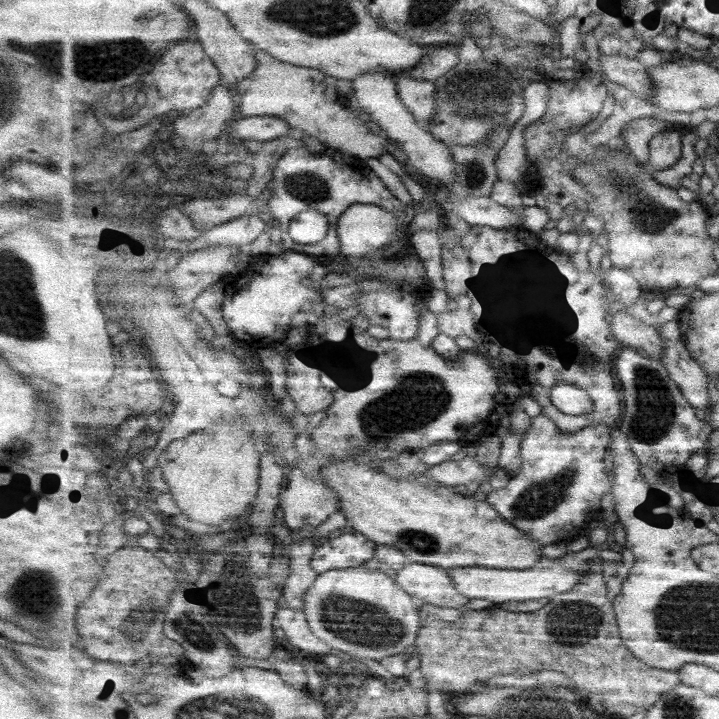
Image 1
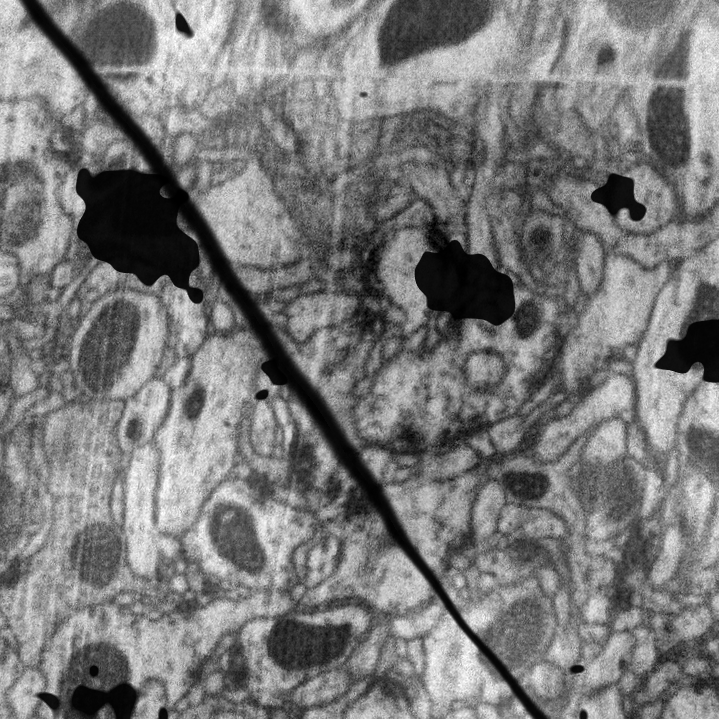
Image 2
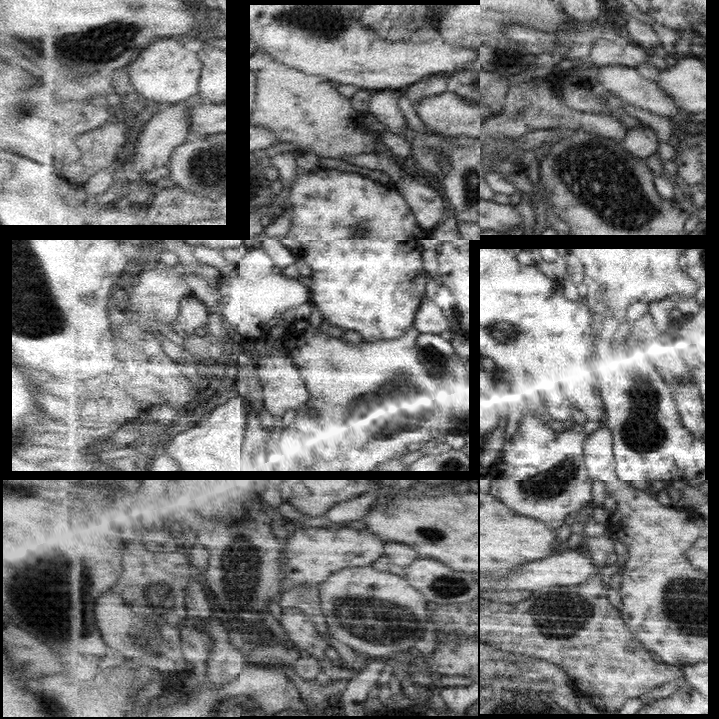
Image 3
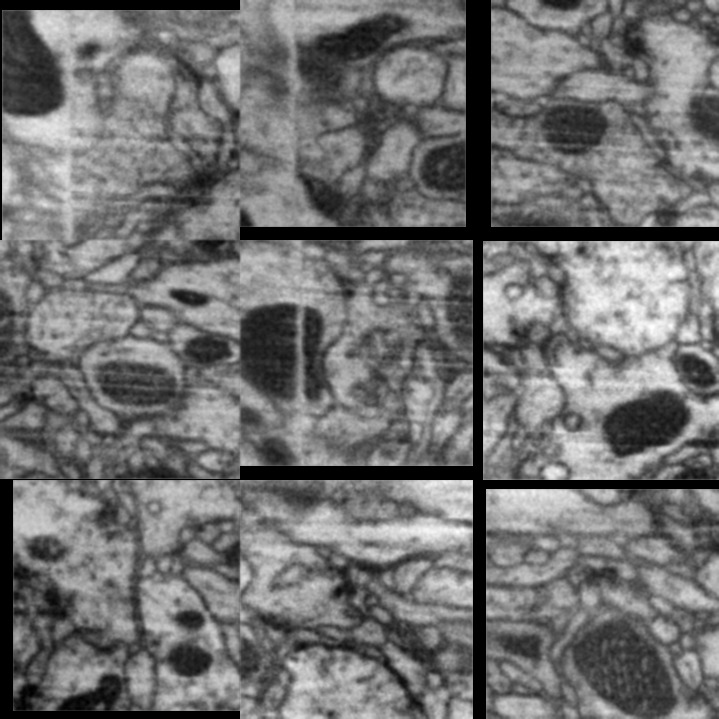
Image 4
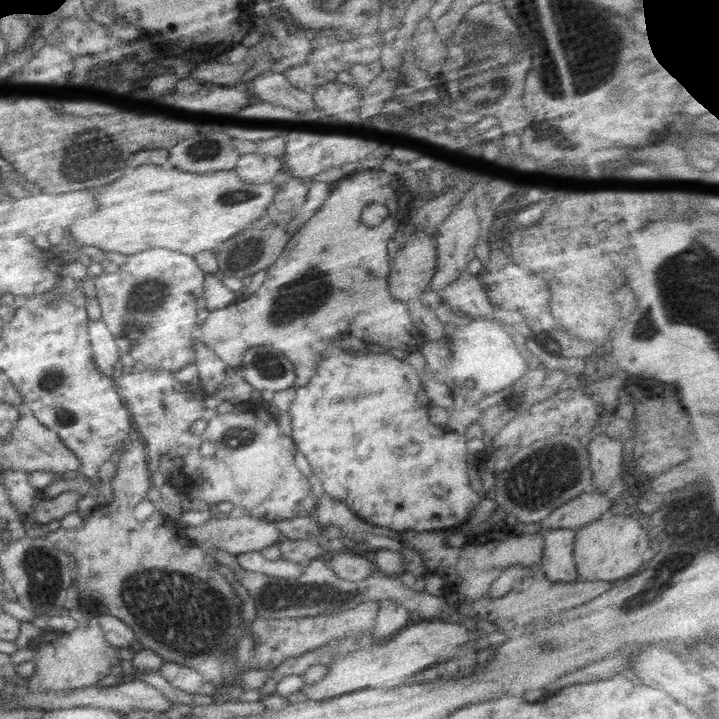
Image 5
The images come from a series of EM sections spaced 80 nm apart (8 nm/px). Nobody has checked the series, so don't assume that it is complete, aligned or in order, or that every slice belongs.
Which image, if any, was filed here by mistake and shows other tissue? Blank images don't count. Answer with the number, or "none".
none

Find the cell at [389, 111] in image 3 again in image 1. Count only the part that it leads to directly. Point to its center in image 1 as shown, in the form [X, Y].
[377, 93]

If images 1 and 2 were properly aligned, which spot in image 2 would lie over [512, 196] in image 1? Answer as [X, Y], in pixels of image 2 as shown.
[506, 526]

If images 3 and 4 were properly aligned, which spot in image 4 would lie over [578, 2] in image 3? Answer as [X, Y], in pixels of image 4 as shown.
[603, 493]

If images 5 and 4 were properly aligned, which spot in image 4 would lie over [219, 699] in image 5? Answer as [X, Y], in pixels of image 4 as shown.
[608, 568]

